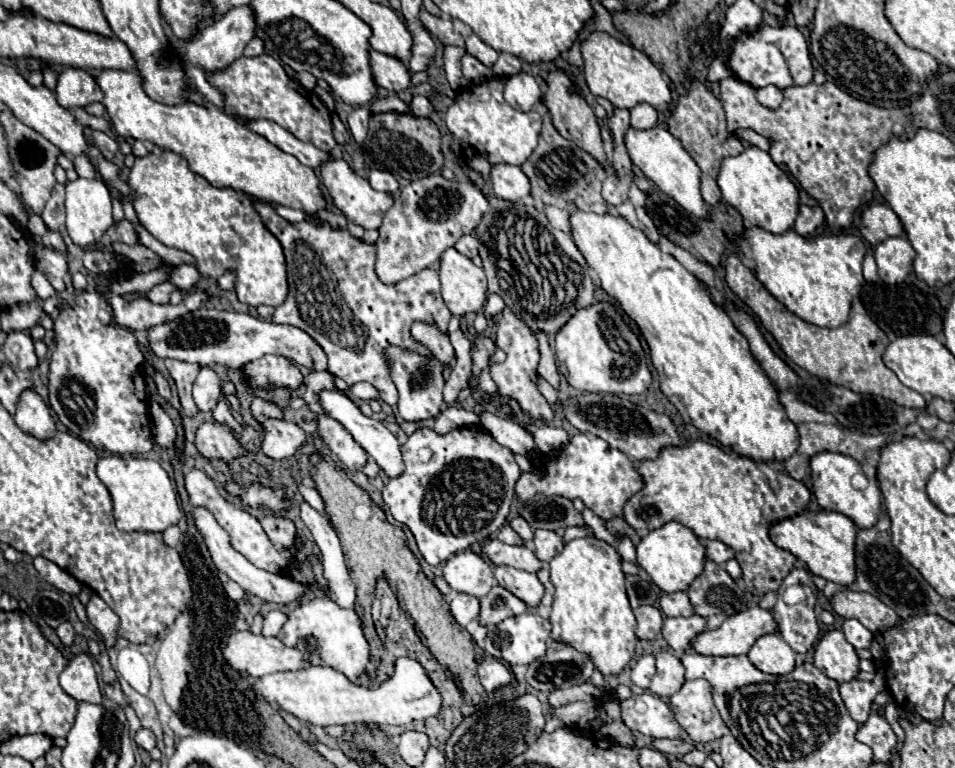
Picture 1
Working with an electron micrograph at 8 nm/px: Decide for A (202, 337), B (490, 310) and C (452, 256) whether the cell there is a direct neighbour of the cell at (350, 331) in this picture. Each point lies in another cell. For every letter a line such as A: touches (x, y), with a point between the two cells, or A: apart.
A: touches (308, 334)
B: apart
C: touches (441, 294)

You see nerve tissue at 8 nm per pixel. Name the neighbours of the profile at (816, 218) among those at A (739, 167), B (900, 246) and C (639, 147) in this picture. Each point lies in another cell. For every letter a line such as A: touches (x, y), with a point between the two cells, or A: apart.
A: touches (796, 217)
B: apart
C: apart

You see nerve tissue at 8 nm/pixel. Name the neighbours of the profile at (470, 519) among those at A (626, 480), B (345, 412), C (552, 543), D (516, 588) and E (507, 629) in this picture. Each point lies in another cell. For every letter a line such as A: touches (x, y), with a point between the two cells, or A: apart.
A: touches (515, 484)
B: touches (403, 463)
C: apart
D: apart
E: apart

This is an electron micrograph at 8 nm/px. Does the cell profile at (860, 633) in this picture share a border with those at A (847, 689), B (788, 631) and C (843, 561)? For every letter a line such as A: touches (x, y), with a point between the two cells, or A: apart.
A: apart
B: apart
C: apart

